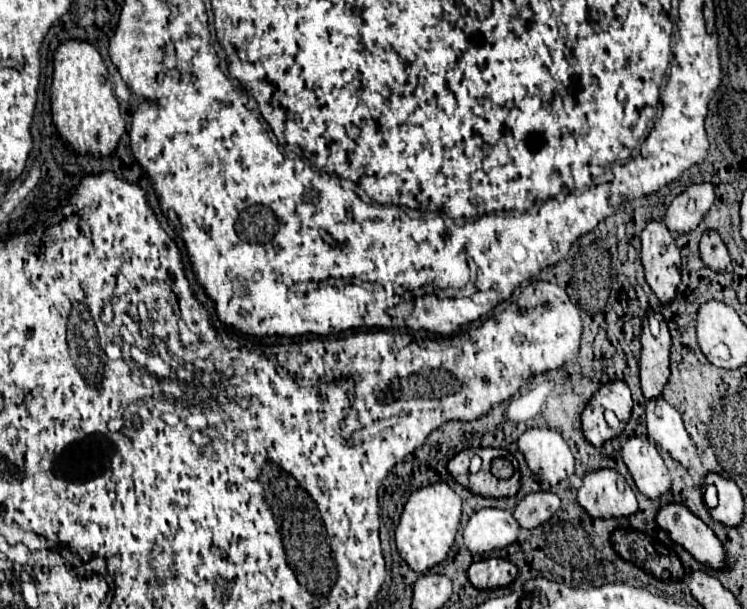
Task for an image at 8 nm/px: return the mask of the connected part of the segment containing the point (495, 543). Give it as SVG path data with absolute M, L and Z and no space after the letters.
M479 509L463 531L465 547L471 553L489 553L503 549L517 541L519 523L509 511L503 509Z

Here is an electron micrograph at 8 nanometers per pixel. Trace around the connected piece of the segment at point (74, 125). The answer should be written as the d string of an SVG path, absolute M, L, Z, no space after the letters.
M79 39L61 43L53 53L53 85L51 85L51 115L61 137L77 153L111 155L125 131L125 121L119 103L107 79L107 67L99 51Z

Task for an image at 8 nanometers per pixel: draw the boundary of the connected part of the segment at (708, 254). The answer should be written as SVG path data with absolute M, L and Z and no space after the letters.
M705 231L701 237L701 243L699 243L699 249L701 249L703 263L709 269L713 269L717 273L725 273L727 265L731 263L731 257L717 231Z

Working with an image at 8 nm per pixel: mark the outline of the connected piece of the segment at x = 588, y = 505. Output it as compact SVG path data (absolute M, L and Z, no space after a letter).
M611 469L591 471L577 493L579 505L595 519L629 517L637 513L637 499L625 479Z

